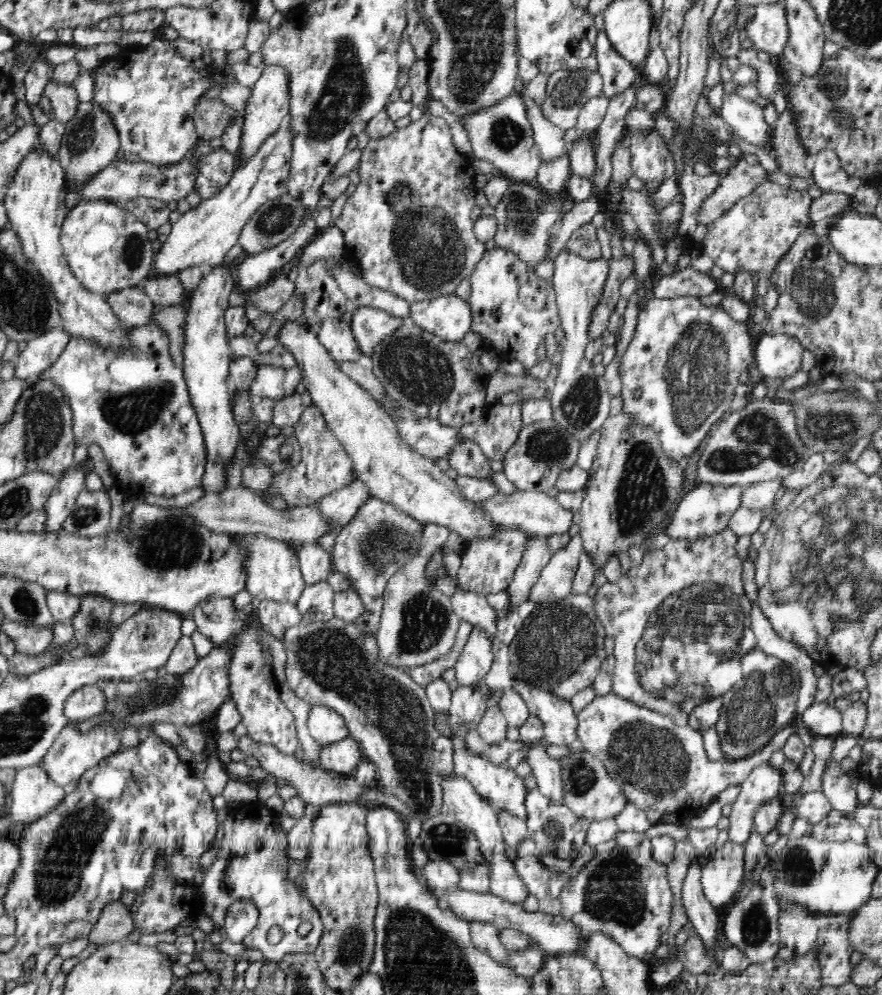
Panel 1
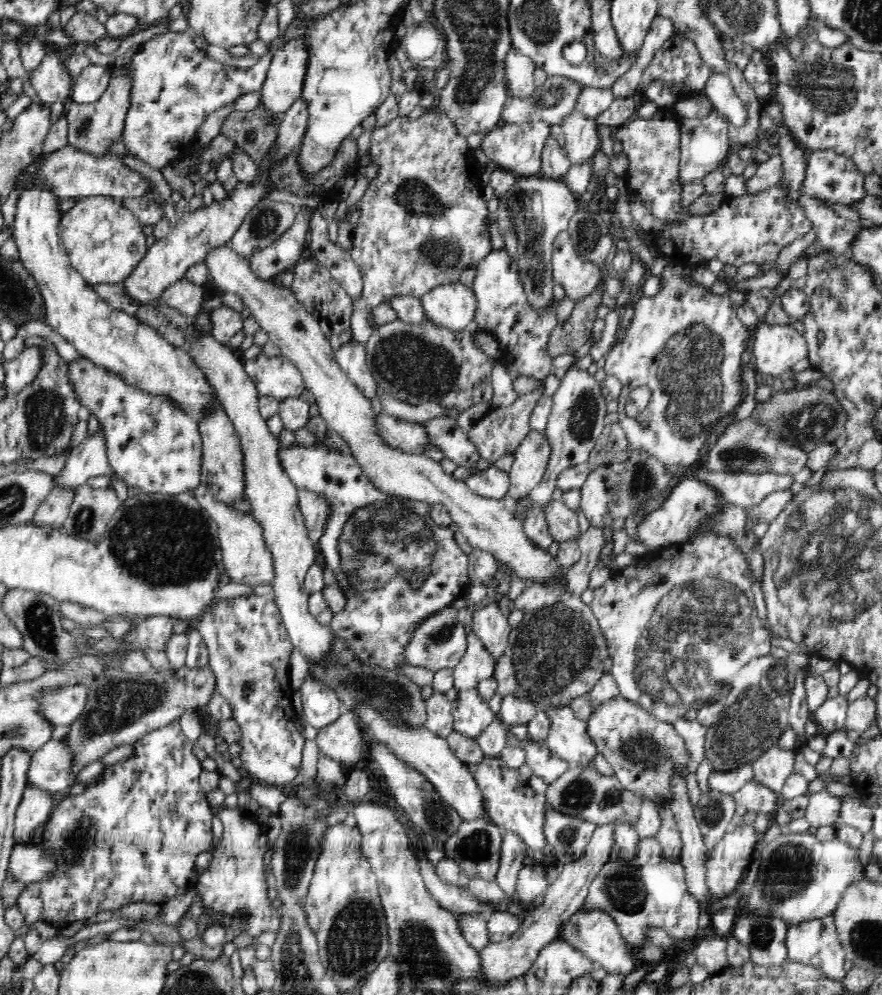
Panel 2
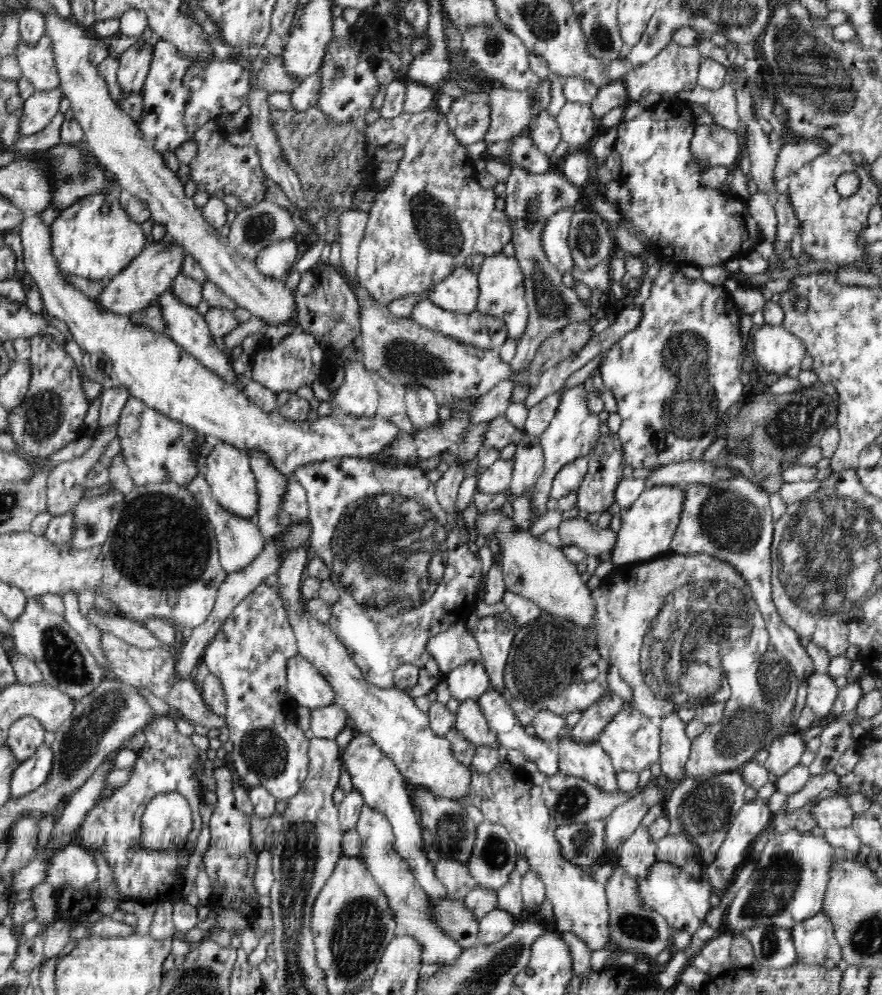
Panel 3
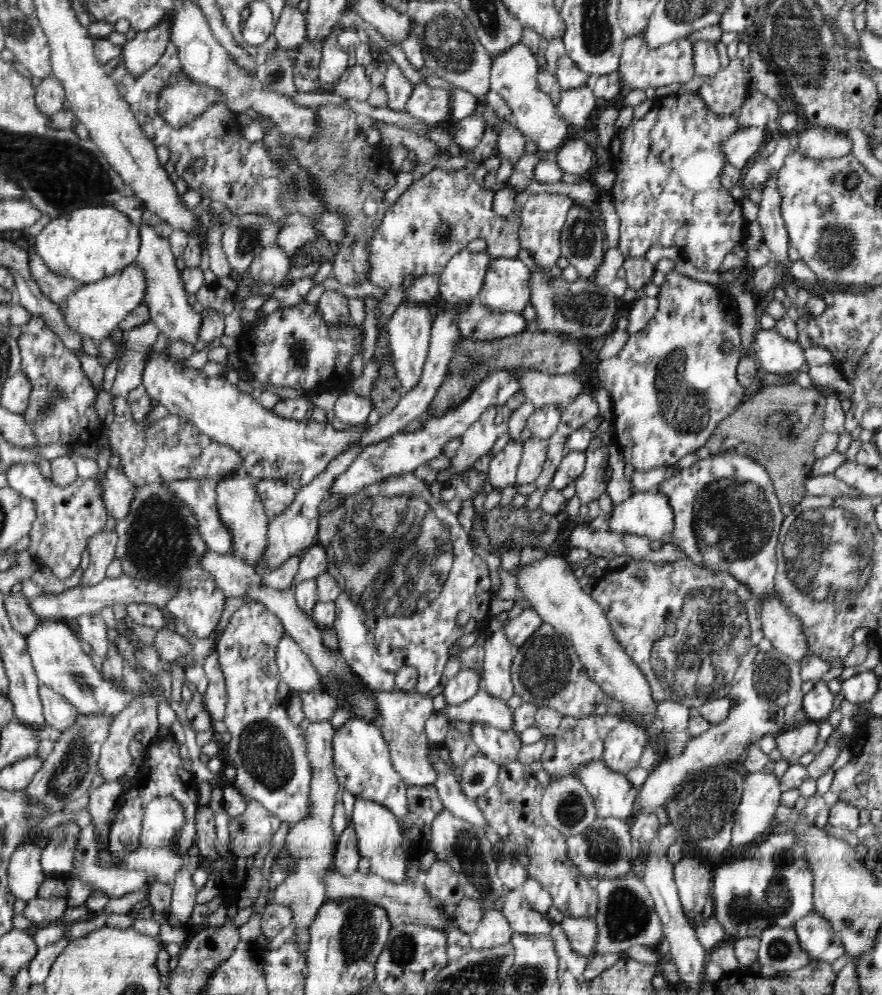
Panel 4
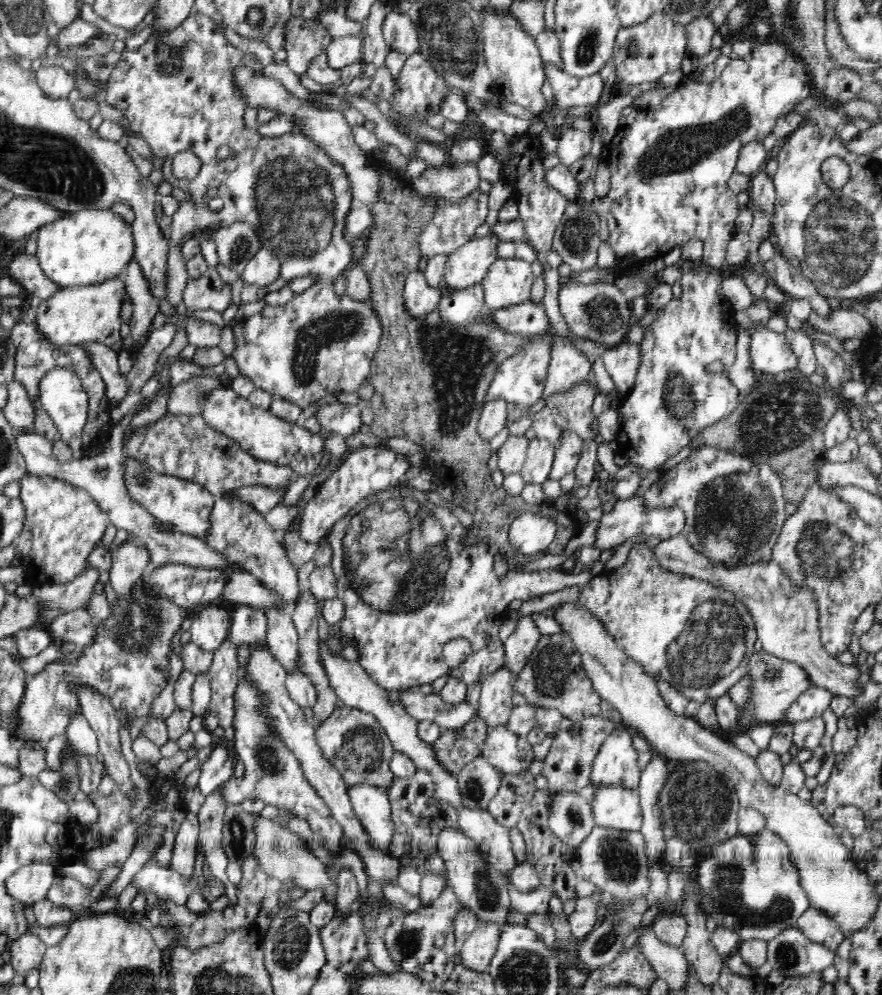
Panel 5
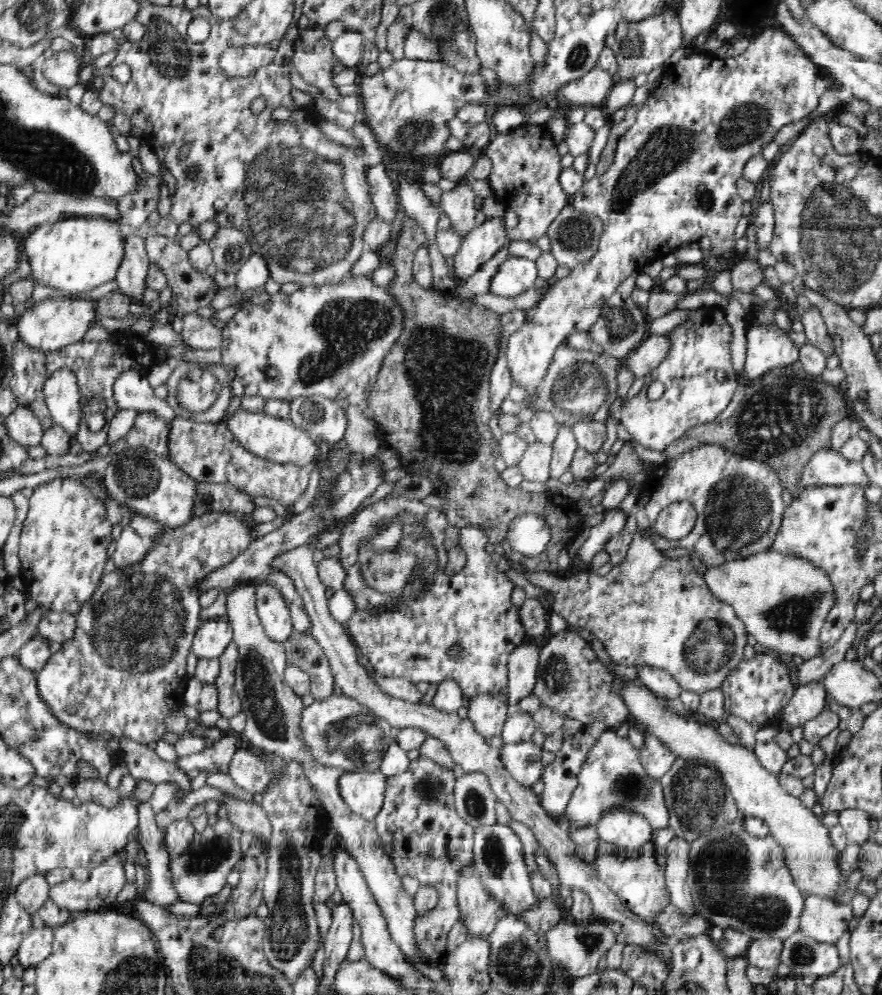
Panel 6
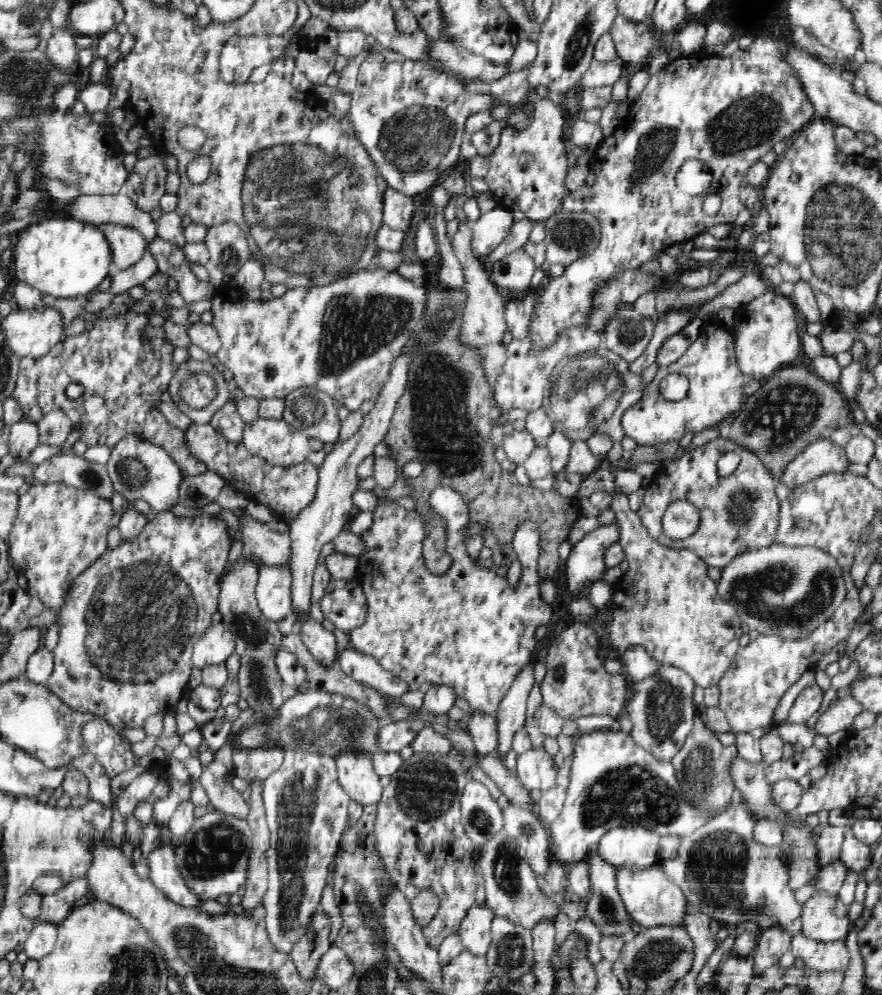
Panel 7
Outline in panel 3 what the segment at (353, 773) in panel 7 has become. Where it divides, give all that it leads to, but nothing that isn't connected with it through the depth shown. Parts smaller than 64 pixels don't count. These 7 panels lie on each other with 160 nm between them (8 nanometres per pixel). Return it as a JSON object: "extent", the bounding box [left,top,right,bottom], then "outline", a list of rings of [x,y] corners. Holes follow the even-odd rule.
{"extent":[355,804,464,968],"outline":[[[365,804],[359,813],[355,828],[360,835],[360,856],[366,862],[367,870],[371,872],[378,886],[385,892],[389,907],[395,916],[396,925],[402,925],[404,930],[402,933],[410,933],[422,941],[424,945],[422,961],[425,964],[439,964],[441,968],[460,958],[464,949],[440,930],[438,923],[430,917],[432,901],[426,891],[418,886],[407,861],[395,849],[395,834],[386,816]]]}

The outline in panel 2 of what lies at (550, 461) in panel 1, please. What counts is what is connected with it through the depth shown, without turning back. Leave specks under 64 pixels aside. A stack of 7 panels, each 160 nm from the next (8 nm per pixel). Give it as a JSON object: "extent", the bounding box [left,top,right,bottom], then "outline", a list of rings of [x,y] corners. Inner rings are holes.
{"extent":[504,429,550,514],"outline":[[[529,429],[526,438],[513,452],[514,461],[509,474],[510,484],[504,503],[510,512],[517,514],[517,501],[530,494],[542,482],[550,460],[550,443],[543,431]]]}

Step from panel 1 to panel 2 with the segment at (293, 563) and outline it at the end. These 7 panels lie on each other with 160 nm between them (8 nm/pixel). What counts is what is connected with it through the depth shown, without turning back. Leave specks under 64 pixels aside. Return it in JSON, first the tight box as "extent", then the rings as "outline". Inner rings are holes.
{"extent":[192,483,275,588],"outline":[[[201,483],[192,491],[196,493],[200,506],[211,516],[218,526],[218,541],[221,542],[223,552],[223,567],[226,568],[232,583],[245,584],[252,588],[257,586],[271,586],[275,582],[274,560],[265,542],[262,526],[251,514],[237,512],[226,503],[214,498],[212,491]]]}

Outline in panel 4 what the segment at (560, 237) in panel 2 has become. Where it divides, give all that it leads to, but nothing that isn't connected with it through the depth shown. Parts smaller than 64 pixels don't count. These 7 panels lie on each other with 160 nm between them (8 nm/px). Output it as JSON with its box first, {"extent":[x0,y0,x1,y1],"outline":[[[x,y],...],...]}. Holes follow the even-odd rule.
{"extent":[519,193,574,271],"outline":[[[543,193],[530,196],[521,210],[519,243],[522,249],[527,250],[535,258],[535,262],[544,271],[554,268],[558,258],[561,257],[560,232],[573,206],[574,202],[564,194]]]}

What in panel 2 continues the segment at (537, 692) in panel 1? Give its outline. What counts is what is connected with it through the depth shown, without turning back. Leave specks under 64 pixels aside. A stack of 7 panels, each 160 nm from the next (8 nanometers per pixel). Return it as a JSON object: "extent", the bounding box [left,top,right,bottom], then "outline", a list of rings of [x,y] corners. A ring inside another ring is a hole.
{"extent":[545,707,598,767],"outline":[[[572,707],[554,708],[545,711],[551,725],[545,743],[556,755],[569,762],[569,766],[593,767],[593,756],[598,753],[587,732],[587,723],[576,718]]]}

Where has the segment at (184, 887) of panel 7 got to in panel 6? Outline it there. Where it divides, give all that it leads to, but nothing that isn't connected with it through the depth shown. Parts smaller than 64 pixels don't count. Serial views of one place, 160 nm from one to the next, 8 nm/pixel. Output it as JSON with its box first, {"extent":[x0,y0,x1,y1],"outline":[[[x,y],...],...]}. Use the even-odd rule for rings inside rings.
{"extent":[138,801,179,904],"outline":[[[148,801],[142,802],[138,807],[138,827],[139,827],[139,844],[145,850],[148,859],[147,869],[149,872],[149,889],[146,891],[145,886],[142,894],[146,895],[146,900],[154,900],[154,904],[174,904],[179,900],[178,893],[173,889],[171,881],[171,872],[169,864],[171,858],[165,847],[164,833],[155,821],[154,810]]]}

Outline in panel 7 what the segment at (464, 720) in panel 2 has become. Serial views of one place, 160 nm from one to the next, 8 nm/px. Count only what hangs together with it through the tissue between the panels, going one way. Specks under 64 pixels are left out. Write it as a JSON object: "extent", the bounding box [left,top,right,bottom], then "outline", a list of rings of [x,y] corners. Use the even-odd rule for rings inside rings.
{"extent":[517,747,557,792],"outline":[[[543,747],[530,748],[526,752],[517,754],[517,779],[526,789],[545,792],[555,785],[557,766],[553,756]]]}

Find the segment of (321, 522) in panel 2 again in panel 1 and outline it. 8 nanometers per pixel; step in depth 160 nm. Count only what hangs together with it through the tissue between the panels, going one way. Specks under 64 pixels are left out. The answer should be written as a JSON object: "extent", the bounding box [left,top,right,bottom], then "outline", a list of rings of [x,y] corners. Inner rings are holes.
{"extent":[314,479,370,554],"outline":[[[357,479],[352,484],[331,492],[328,496],[322,496],[314,504],[333,526],[332,532],[319,539],[316,545],[322,546],[328,554],[332,554],[338,532],[346,524],[349,524],[358,512],[358,508],[370,498],[369,491],[368,487],[360,479]]]}

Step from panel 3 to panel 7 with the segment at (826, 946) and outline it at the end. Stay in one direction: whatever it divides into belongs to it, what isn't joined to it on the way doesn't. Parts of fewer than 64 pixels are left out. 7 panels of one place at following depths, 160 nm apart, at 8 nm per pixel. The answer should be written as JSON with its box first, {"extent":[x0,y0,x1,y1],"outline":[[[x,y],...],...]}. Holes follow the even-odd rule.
{"extent":[801,891,850,943],"outline":[[[815,891],[812,896],[803,904],[801,923],[802,933],[806,938],[817,940],[823,943],[833,943],[844,940],[850,928],[848,917],[849,906],[842,903],[838,894],[829,895],[824,891]]]}

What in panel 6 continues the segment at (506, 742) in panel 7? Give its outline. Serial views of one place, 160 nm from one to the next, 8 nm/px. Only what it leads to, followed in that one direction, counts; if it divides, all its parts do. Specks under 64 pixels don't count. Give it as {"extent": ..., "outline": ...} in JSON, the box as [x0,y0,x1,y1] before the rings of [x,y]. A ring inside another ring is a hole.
{"extent":[506,637,540,711],"outline":[[[527,637],[509,656],[506,697],[510,711],[520,710],[518,703],[533,693],[538,676],[540,648]]]}

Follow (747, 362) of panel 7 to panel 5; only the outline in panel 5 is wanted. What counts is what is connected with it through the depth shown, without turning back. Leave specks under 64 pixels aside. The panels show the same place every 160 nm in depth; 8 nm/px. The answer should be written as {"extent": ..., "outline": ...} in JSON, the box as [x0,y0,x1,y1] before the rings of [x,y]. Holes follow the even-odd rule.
{"extent":[750,326,798,374],"outline":[[[764,326],[752,333],[750,356],[754,370],[768,374],[780,374],[796,368],[798,364],[785,334],[773,332]]]}

